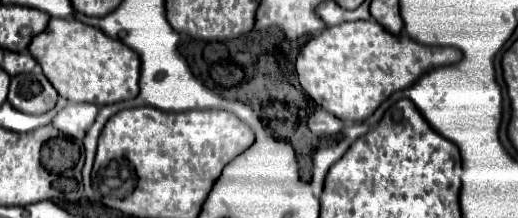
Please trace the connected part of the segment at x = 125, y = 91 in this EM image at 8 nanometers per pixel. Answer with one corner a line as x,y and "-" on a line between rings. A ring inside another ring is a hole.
51,18
45,32
29,44
31,56
41,64
43,74
59,96
69,102
91,102
97,106
115,104
139,94
139,56
123,42
107,36
99,28
75,18

